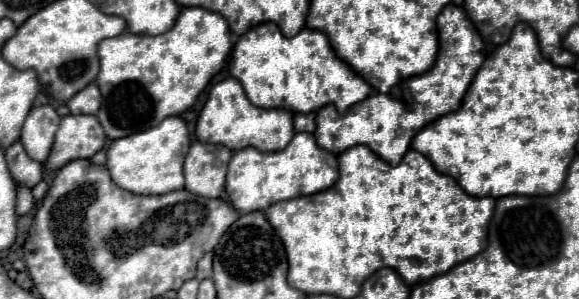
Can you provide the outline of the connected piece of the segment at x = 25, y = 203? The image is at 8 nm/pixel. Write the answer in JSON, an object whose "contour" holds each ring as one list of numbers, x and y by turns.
{"contour":[[20,185,20,187,18,187,18,205,16,205,16,213,18,213,18,215,26,215,34,205,36,205,36,201,34,201,34,197,32,197,32,187]]}

